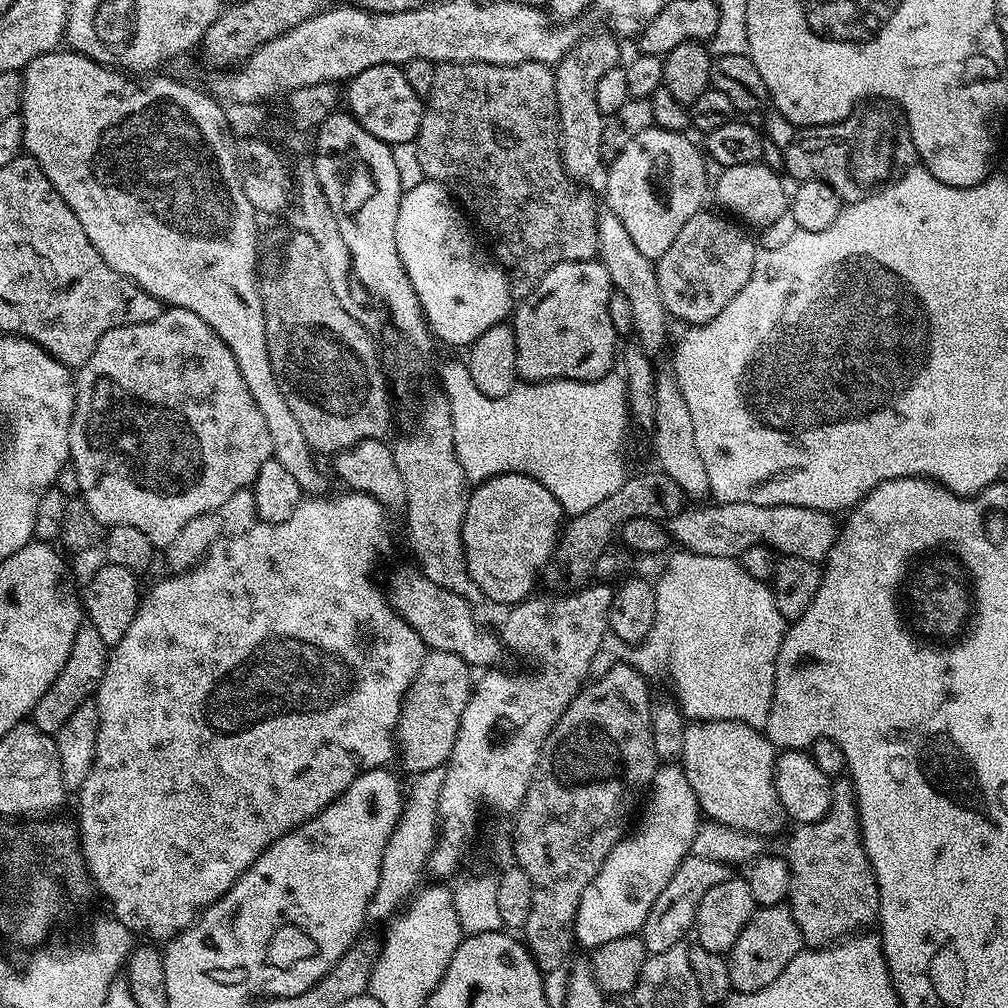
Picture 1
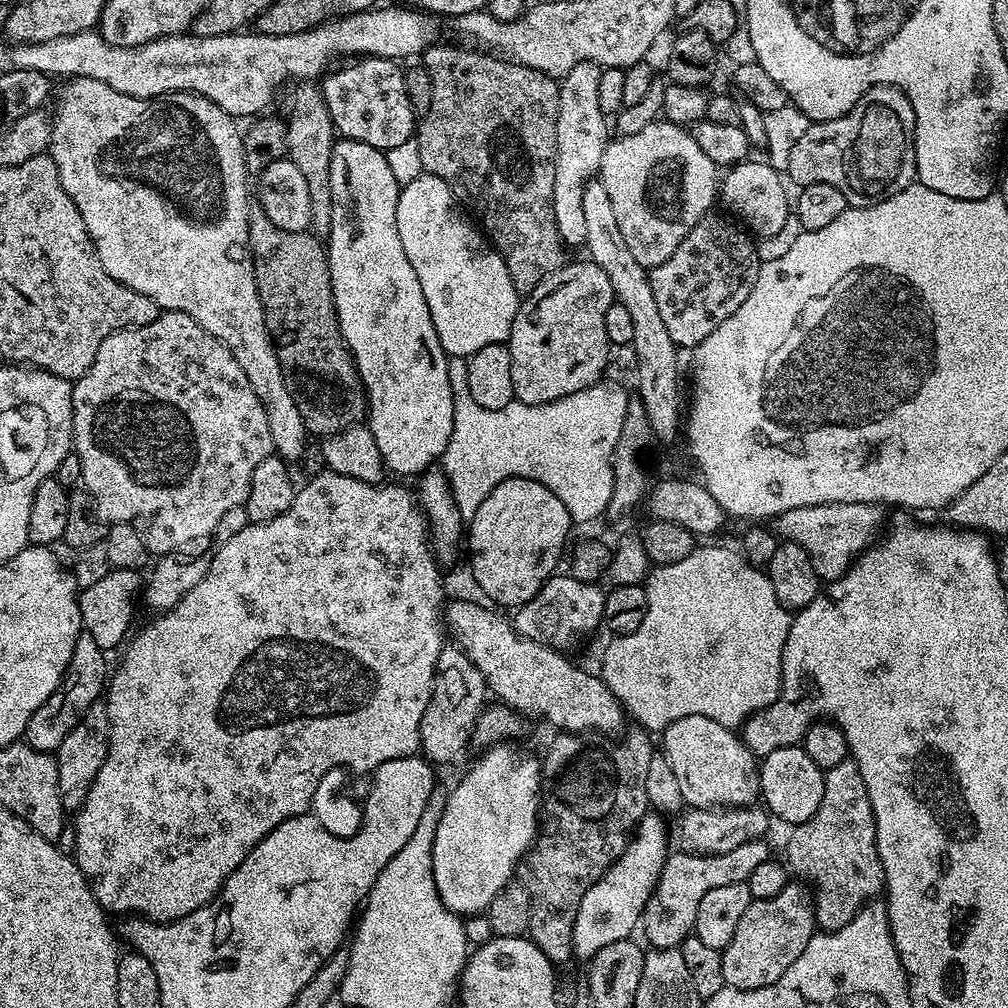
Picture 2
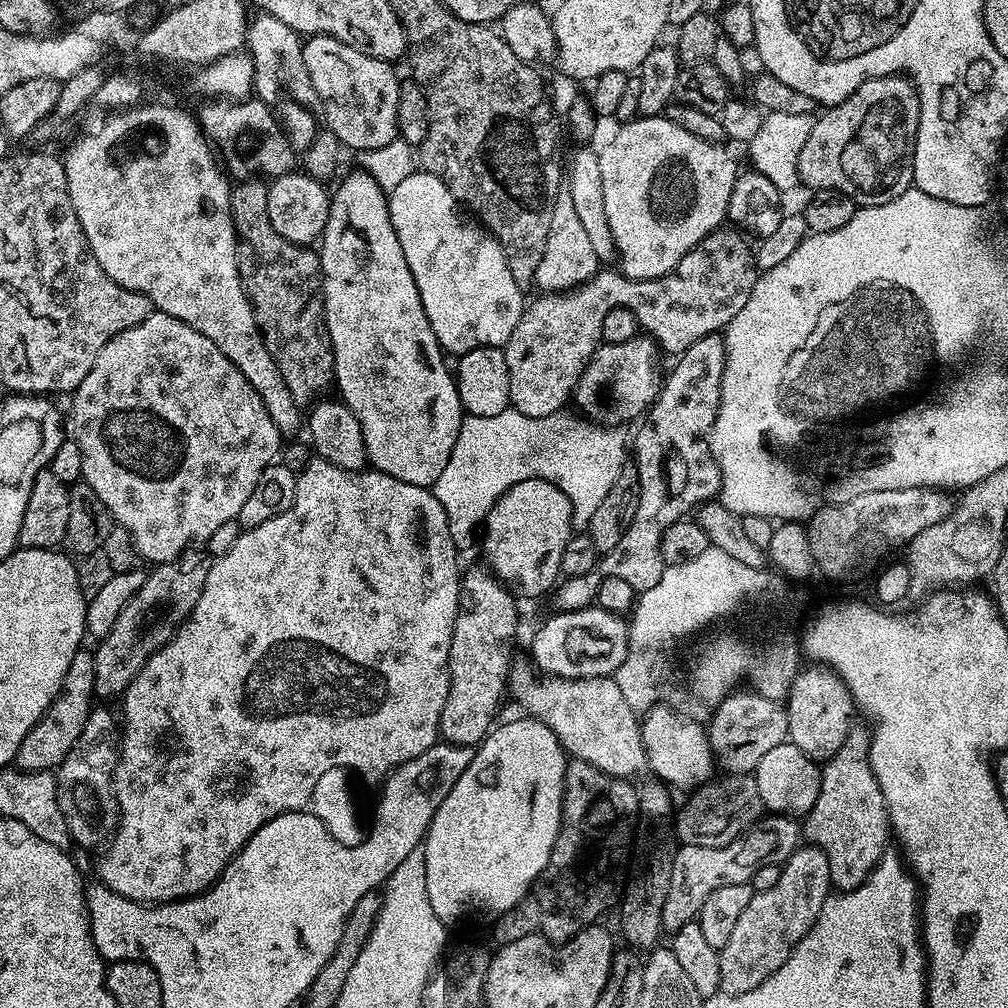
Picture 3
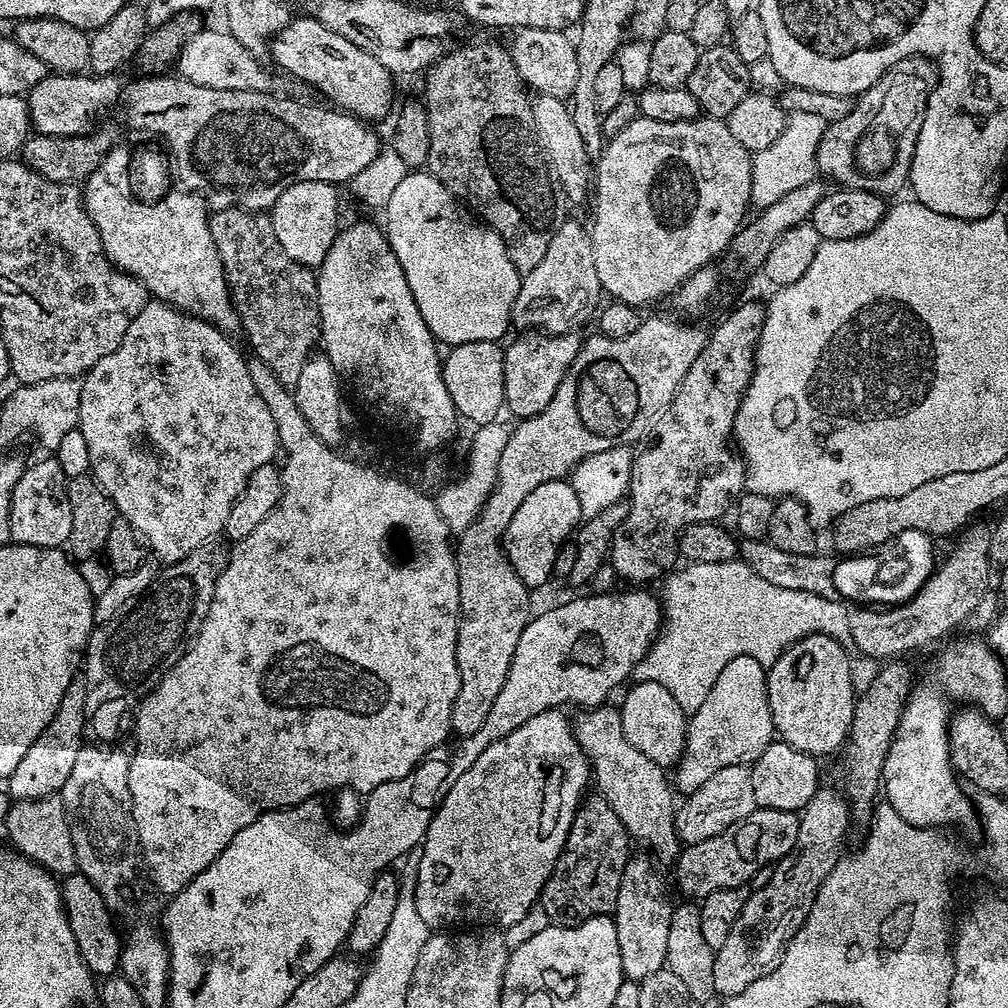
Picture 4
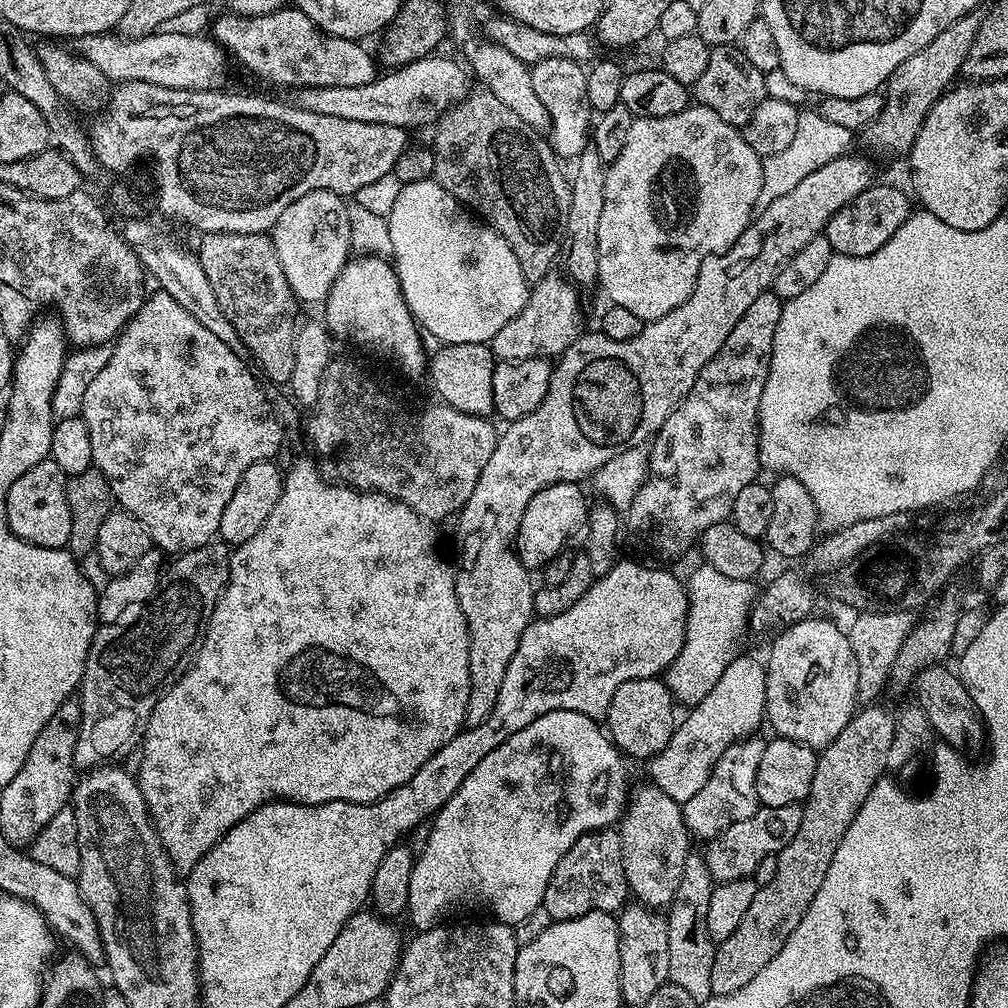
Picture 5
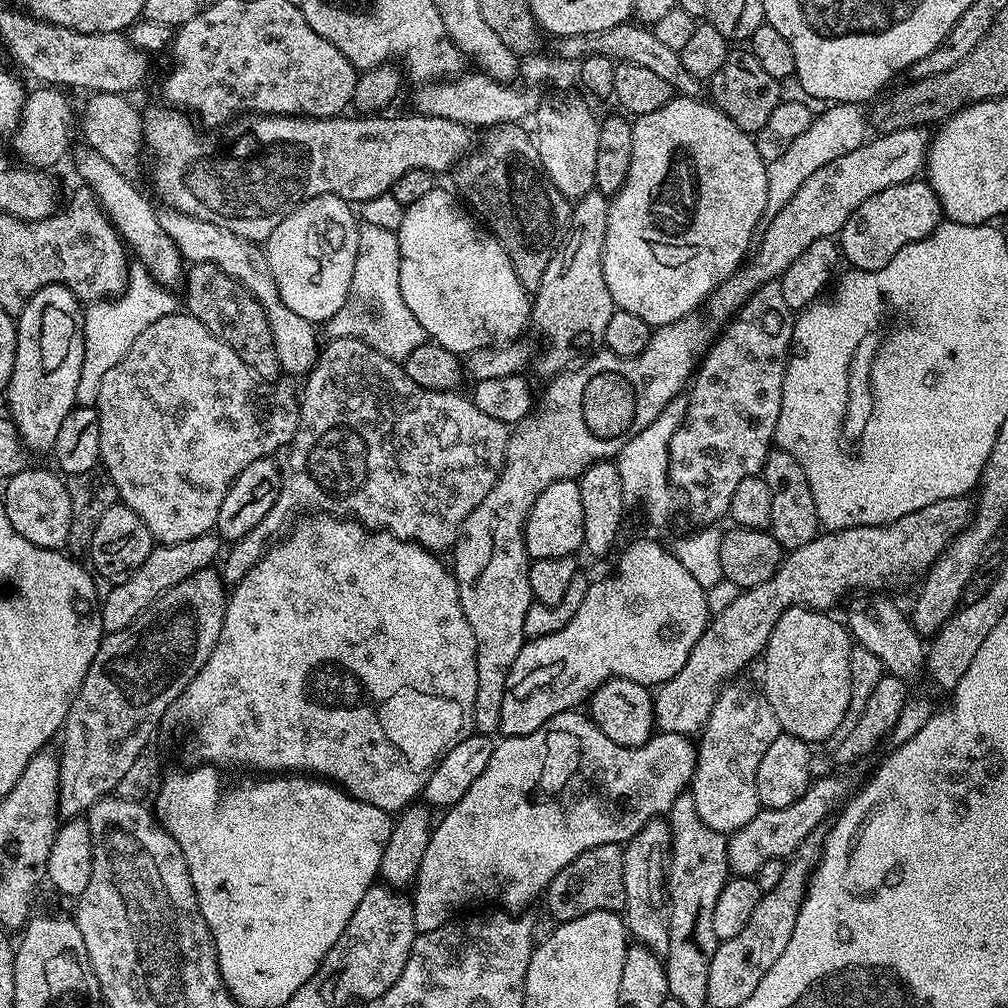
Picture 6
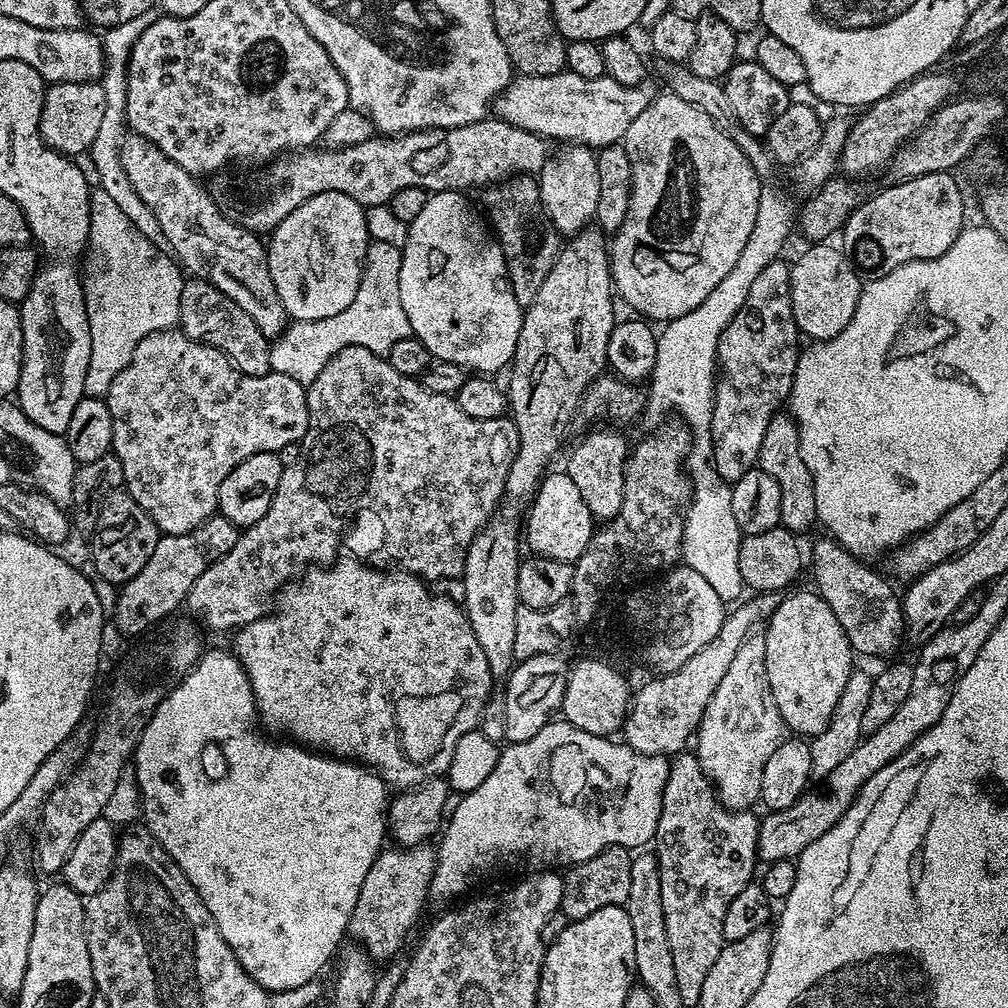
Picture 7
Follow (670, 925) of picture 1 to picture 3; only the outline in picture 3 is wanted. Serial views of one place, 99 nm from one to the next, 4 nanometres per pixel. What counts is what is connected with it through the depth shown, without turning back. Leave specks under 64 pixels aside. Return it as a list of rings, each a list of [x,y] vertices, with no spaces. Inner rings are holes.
[[[769,815],[758,826],[744,833],[739,840],[726,846],[677,847],[672,853],[670,886],[662,906],[662,922],[669,933],[693,923],[702,910],[702,902],[722,886],[749,883],[751,877],[764,866],[783,865],[802,844],[802,828],[791,816]]]

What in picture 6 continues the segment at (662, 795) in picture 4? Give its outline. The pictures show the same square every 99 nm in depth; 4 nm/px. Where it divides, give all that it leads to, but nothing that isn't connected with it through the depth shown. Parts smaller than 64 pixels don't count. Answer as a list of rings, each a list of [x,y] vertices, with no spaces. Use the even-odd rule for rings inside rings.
[[[657,818],[646,822],[634,838],[623,845],[624,861],[622,862],[622,886],[626,886],[626,902],[623,906],[622,916],[631,939],[635,943],[643,944],[656,956],[667,957],[670,950],[670,914],[668,913],[668,893],[666,891],[666,869],[668,856],[672,852],[672,831],[668,828],[668,821]]]

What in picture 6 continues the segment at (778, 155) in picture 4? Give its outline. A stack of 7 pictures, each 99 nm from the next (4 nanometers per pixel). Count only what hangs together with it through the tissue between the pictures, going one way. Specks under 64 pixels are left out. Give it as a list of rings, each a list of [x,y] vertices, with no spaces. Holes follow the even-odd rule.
[[[859,103],[854,104],[837,104],[825,107],[813,119],[812,124],[802,134],[802,138],[782,154],[782,158],[774,158],[767,161],[768,165],[768,185],[766,186],[766,210],[765,217],[774,217],[797,193],[802,182],[814,174],[816,170],[825,166],[828,162],[849,154],[852,150],[862,147],[865,144],[866,137],[870,132],[870,125],[866,119],[865,109],[860,109]]]

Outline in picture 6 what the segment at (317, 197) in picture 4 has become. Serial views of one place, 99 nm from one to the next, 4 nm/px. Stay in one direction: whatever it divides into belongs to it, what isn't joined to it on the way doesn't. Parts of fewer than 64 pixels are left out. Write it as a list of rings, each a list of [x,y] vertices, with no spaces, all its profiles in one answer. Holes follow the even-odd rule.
[[[319,196],[302,202],[293,208],[278,226],[268,235],[266,251],[268,253],[268,265],[272,271],[274,282],[280,291],[280,300],[294,310],[301,318],[312,321],[320,326],[332,320],[348,297],[350,282],[354,278],[354,258],[358,258],[358,223],[357,213],[349,201],[341,196]]]

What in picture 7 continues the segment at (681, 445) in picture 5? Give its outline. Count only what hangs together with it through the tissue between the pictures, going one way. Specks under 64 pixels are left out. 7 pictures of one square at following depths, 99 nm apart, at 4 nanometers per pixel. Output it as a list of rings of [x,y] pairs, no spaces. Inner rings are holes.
[[[781,258],[770,262],[758,273],[758,278],[750,286],[744,308],[726,326],[720,335],[716,362],[718,379],[713,394],[712,454],[711,463],[724,482],[735,482],[750,469],[757,467],[762,450],[762,437],[766,435],[766,426],[772,416],[781,411],[780,403],[789,399],[792,391],[792,379],[798,366],[802,351],[801,333],[792,317],[790,302],[790,264]]]

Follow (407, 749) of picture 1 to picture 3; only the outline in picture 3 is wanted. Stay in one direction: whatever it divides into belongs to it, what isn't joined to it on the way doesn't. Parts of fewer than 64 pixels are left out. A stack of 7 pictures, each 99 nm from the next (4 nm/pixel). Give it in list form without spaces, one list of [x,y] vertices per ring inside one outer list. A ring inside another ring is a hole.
[[[487,567],[472,568],[469,572],[467,569],[463,573],[460,582],[460,605],[454,622],[454,634],[450,638],[446,706],[442,706],[440,719],[440,736],[449,744],[479,745],[494,727],[497,719],[496,707],[499,706],[500,699],[505,699],[508,669],[514,660],[514,656],[511,656],[512,639],[516,636],[516,623],[520,620],[516,604],[517,597],[513,596]]]

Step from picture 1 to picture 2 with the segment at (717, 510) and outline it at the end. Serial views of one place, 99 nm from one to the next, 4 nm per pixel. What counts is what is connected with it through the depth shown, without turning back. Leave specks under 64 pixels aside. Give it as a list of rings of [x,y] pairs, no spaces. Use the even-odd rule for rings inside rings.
[[[830,502],[798,506],[775,517],[774,531],[781,541],[802,546],[802,550],[810,554],[814,570],[820,575],[821,581],[831,582],[842,579],[856,563],[857,558],[877,543],[885,527],[884,512],[885,509],[881,505],[866,502]]]

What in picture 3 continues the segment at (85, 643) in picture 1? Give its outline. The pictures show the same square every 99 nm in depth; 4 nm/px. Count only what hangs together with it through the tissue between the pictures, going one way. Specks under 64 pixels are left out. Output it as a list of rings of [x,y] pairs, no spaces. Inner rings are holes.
[[[78,651],[70,662],[70,670],[66,670],[60,693],[44,711],[40,721],[32,727],[30,734],[22,738],[22,746],[18,746],[14,761],[15,767],[22,772],[52,772],[59,768],[66,754],[70,754],[70,746],[74,746],[74,742],[78,742],[82,735],[82,726],[86,726],[86,718],[94,707],[95,690],[96,657],[91,651]]]

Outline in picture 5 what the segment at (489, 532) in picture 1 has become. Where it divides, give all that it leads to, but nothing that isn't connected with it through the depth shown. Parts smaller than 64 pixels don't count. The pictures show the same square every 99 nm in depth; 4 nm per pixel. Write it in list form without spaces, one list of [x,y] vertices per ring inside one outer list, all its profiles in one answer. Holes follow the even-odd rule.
[[[579,483],[551,484],[538,490],[538,494],[530,498],[516,535],[516,553],[525,568],[529,570],[545,568],[559,552],[569,547],[568,539],[579,528],[581,531],[587,525],[590,504],[589,501],[584,501],[584,492],[580,488],[583,487]]]

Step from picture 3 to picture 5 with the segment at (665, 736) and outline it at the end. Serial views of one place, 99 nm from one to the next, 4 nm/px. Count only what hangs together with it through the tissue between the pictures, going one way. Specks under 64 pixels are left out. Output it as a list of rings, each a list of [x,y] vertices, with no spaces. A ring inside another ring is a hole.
[[[651,676],[622,682],[622,686],[614,690],[614,698],[610,698],[606,717],[607,735],[625,757],[633,761],[634,759],[644,760],[643,762],[651,761],[661,755],[666,742],[672,740],[674,727],[672,704],[674,705],[674,697],[668,691],[668,685],[663,679]]]

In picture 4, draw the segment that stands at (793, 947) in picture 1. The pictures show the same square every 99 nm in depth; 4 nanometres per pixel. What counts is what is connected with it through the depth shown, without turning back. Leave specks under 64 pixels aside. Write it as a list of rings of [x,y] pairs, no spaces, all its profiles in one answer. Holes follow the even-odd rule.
[[[827,786],[817,788],[814,798],[810,798],[804,811],[799,813],[798,842],[794,842],[791,854],[778,861],[774,878],[765,887],[749,895],[726,942],[721,948],[715,949],[714,990],[717,997],[742,994],[742,990],[758,982],[758,978],[766,978],[766,974],[770,974],[770,970],[782,962],[786,946],[806,922],[826,874],[834,870],[845,851],[850,805],[837,789],[836,792]]]

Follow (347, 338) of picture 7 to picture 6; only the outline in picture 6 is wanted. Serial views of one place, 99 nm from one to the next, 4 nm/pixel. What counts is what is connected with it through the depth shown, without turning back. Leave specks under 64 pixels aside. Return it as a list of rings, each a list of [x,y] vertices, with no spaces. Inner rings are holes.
[[[361,223],[358,230],[358,258],[354,258],[354,278],[342,310],[327,321],[328,336],[337,340],[353,336],[366,342],[378,354],[403,362],[414,350],[425,344],[424,328],[410,314],[410,306],[402,299],[400,285],[400,238],[382,226]]]

